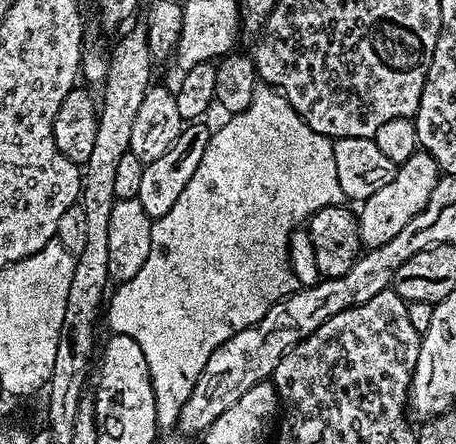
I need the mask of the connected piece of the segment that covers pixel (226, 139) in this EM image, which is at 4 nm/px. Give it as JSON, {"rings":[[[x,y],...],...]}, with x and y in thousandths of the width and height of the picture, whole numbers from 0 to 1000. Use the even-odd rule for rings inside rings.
{"rings":[[[566,189],[564,203],[555,209],[550,241],[542,250],[509,257],[485,284],[465,293],[465,309],[454,322],[454,336],[445,347],[443,365],[428,383],[428,394],[410,410],[399,439],[386,450],[375,475],[353,491],[338,495],[331,520],[331,574],[322,574],[322,592],[305,608],[305,619],[285,633],[268,633],[254,644],[257,662],[241,667],[235,678],[235,723],[239,714],[241,743],[248,750],[287,755],[305,782],[314,782],[314,809],[322,809],[322,827],[331,845],[331,872],[340,881],[340,935],[346,959],[386,959],[393,930],[401,926],[401,912],[419,890],[445,827],[454,827],[454,809],[463,809],[463,791],[507,755],[568,727],[577,709],[607,678],[618,678],[645,658],[647,631],[640,601],[634,588],[634,541],[640,525],[662,514],[686,482],[697,480],[708,466],[719,462],[746,462],[759,450],[757,432],[743,421],[743,394],[735,394],[735,340],[730,318],[691,297],[656,257],[629,232],[629,223],[605,200],[590,198],[588,191]]]}

